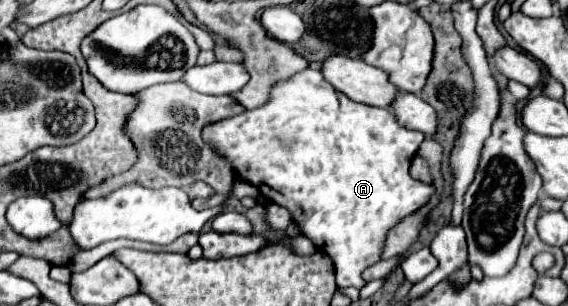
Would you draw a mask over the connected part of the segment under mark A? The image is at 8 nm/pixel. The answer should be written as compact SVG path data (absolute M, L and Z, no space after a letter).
M308 68L308 70L304 70L304 72L296 74L296 76L292 76L288 82L278 82L278 84L272 88L270 100L268 100L262 108L246 110L246 112L242 112L242 114L238 114L238 116L220 120L220 122L216 122L216 124L204 128L204 140L210 142L224 158L230 160L230 164L234 166L236 174L238 174L242 180L246 180L246 182L250 182L250 184L262 188L262 190L260 190L262 196L266 196L270 202L276 202L276 204L280 204L280 206L284 206L284 208L290 210L292 220L302 228L302 234L308 236L308 238L316 244L316 248L318 248L320 252L324 252L324 254L328 254L328 256L332 258L332 262L334 262L334 266L336 266L336 284L338 284L340 288L346 288L346 286L364 288L364 286L366 286L366 280L364 280L360 274L362 274L368 266L372 266L372 264L376 264L376 262L380 260L388 232L390 232L396 224L400 224L406 216L414 214L418 208L422 208L424 204L428 204L430 196L434 194L434 186L428 186L428 184L424 184L424 182L420 182L420 180L412 180L410 174L408 174L410 162L412 162L412 158L416 156L416 152L418 152L418 148L420 148L420 144L422 144L422 140L424 140L424 134L400 126L400 124L396 122L396 116L394 116L392 112L388 112L386 108L376 108L376 106L366 106L366 104L352 102L348 96L344 96L344 94L338 92L338 90L334 90L334 86L330 86L330 84L324 80L324 76L322 76L320 72L316 72L316 70L312 70L312 68Z

